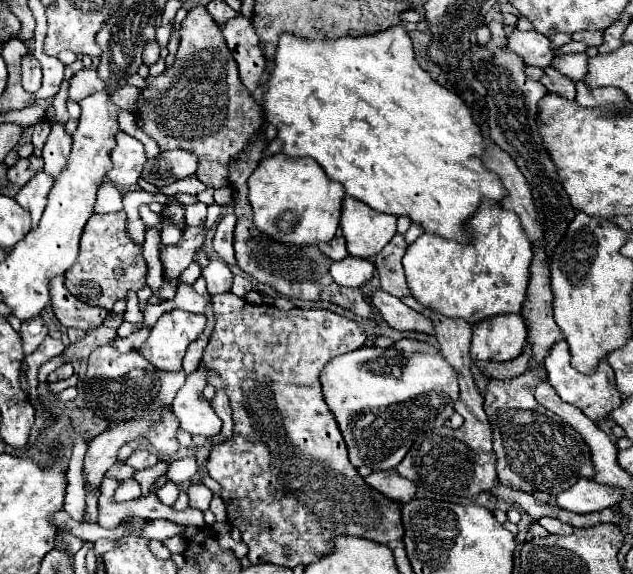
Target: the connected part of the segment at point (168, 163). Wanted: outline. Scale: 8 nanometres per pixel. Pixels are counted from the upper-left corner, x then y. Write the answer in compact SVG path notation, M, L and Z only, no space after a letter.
M161 151L155 159L149 159L147 171L143 175L147 175L147 181L155 187L167 187L187 175L193 175L197 171L197 157L189 151Z

